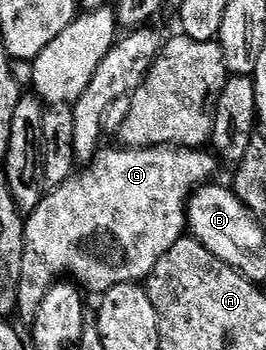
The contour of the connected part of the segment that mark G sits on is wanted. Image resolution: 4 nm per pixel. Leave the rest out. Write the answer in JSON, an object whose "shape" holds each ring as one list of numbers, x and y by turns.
{"shape":[[151,146,148,150,135,150,132,148,116,149,108,150,108,148,102,148,98,150,97,157,88,163,87,168,82,169,85,170,82,174,81,171,74,173,73,177,68,178,62,186,48,191,45,198,39,204,39,208,35,208,27,215,25,219,23,272,19,276,19,300,17,301,17,314,20,317,23,316,26,320,34,319,43,304,43,296,47,296,49,289,56,282,62,281,66,276,76,282,78,287,84,288,86,291,88,291,87,289,94,290,94,295,97,296,124,282,140,283,142,280,148,279,150,272,155,268,155,264,159,264,161,257,186,233,187,203,189,197,193,195,194,190,198,186,206,185,212,179,209,177,216,172,217,166,219,167,218,159,205,148,194,148,192,146]]}

